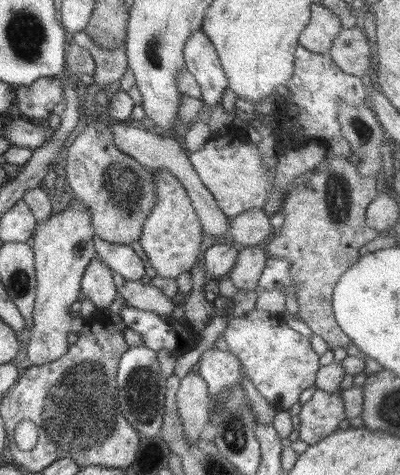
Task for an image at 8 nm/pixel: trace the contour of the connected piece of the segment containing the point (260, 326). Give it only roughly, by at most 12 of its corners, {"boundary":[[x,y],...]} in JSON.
{"boundary":[[281,314],[228,317],[224,341],[276,411],[314,387],[320,356]]}

